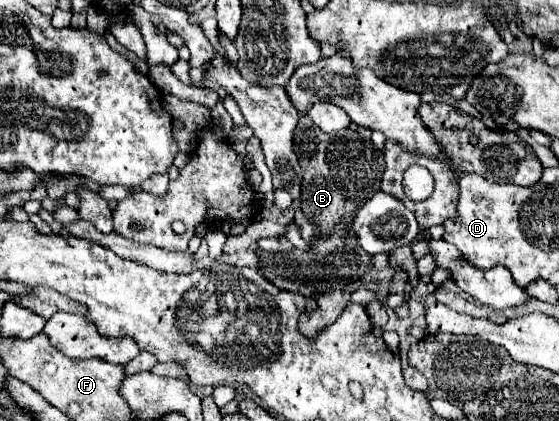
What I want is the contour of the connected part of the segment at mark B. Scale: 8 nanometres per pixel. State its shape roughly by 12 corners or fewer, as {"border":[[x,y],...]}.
{"border":[[301,116],[295,154],[311,250],[259,250],[259,274],[301,296],[381,270],[349,224],[381,188],[383,152]]}

